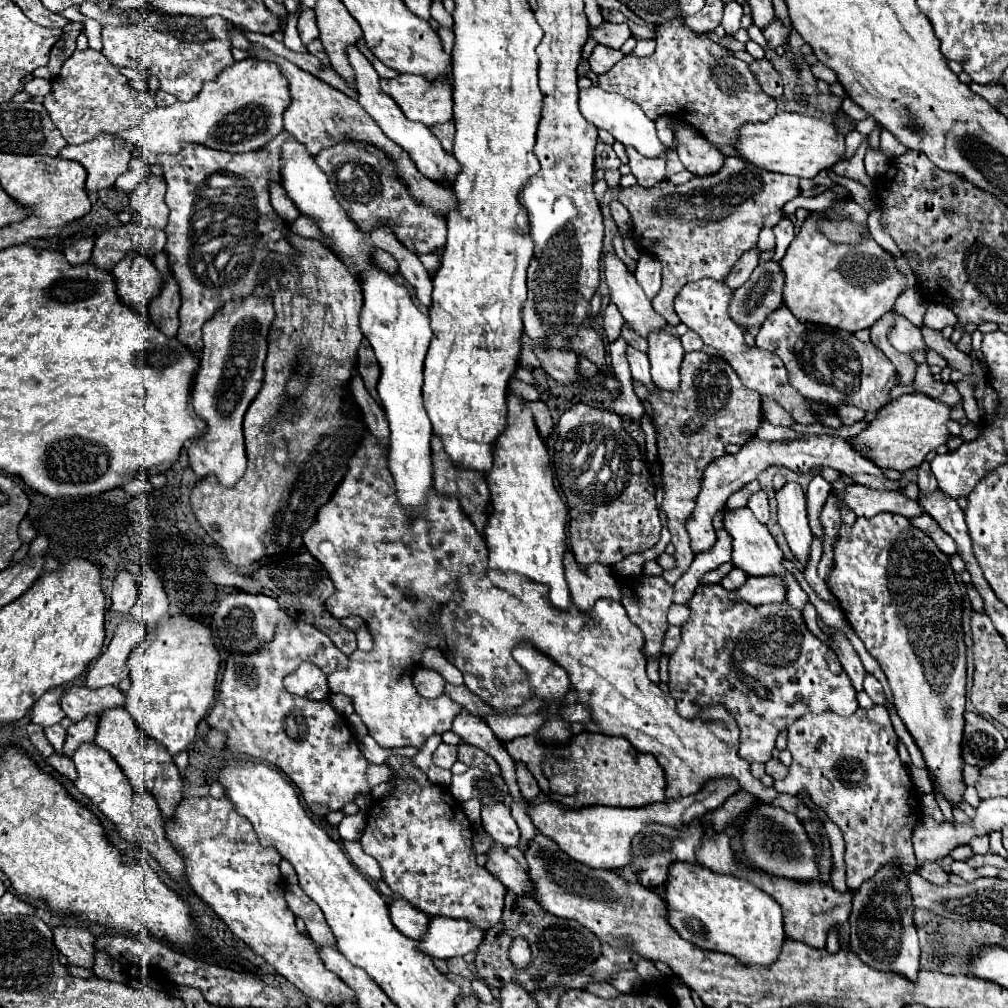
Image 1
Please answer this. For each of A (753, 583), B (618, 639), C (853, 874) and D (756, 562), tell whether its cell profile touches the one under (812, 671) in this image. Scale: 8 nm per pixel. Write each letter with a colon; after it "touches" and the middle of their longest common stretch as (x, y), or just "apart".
A: touches (754, 605)
B: touches (705, 710)
C: touches (823, 711)
D: touches (792, 606)

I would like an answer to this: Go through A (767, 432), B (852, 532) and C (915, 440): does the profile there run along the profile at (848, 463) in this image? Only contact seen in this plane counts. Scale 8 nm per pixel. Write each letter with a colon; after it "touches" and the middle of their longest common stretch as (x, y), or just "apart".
A: touches (778, 439)
B: apart
C: touches (872, 461)

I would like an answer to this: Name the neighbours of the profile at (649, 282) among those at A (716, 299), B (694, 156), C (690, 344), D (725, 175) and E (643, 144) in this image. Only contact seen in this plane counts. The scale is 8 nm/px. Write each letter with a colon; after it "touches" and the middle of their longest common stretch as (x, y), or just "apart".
A: apart
B: apart
C: apart
D: touches (661, 270)
E: apart

